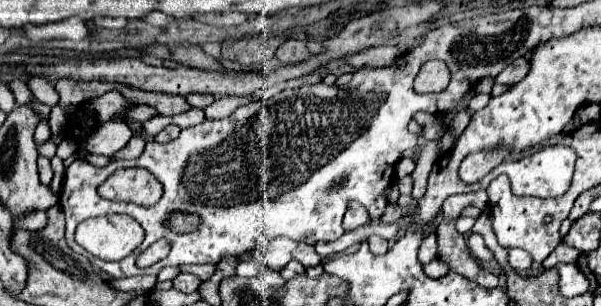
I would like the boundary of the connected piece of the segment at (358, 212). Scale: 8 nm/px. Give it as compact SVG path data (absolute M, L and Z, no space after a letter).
M350 201L348 203L348 211L344 215L344 229L352 231L352 229L358 229L358 227L366 225L368 221L370 221L368 211L358 201Z

